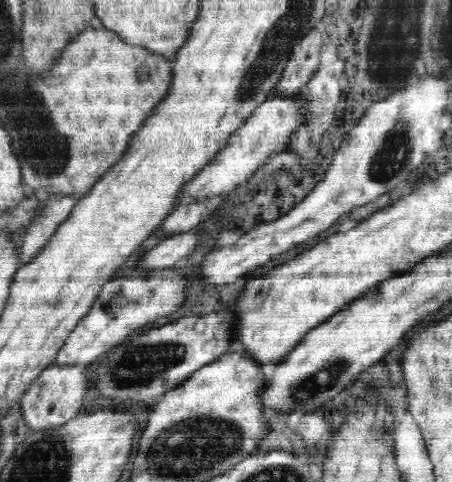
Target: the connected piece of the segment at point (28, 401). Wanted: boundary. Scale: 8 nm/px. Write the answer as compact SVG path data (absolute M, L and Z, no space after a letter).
M94 364L64 367L50 365L30 384L30 388L26 390L18 404L20 404L24 422L31 432L40 432L40 430L48 430L48 428L66 424L68 420L80 413L83 398L90 384L88 376L94 372L94 368L90 370L88 366L94 366Z

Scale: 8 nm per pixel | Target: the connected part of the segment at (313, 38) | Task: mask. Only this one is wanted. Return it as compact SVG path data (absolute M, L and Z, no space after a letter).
M320 28L310 30L294 46L278 84L270 92L271 97L293 96L312 78L320 66L322 31Z

